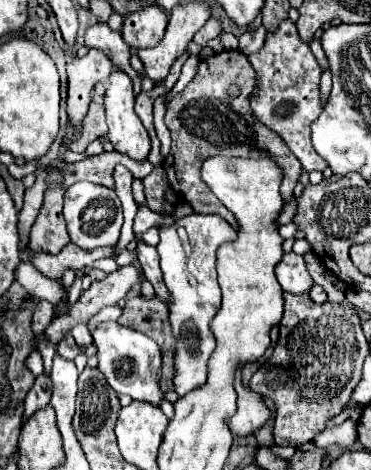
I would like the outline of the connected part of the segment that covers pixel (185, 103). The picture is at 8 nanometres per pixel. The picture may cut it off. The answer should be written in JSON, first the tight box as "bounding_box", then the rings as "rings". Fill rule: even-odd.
{"bounding_box":[162,50,302,224],"rings":[[[224,50],[220,54],[200,60],[194,80],[186,86],[184,92],[172,98],[164,116],[164,122],[170,130],[172,146],[162,168],[166,170],[172,190],[178,192],[186,202],[190,202],[194,212],[220,214],[230,224],[234,224],[234,216],[230,216],[230,212],[226,212],[222,204],[218,204],[214,194],[208,194],[206,184],[202,184],[202,178],[198,176],[202,160],[206,160],[206,156],[214,156],[220,152],[222,156],[254,156],[254,158],[262,156],[278,162],[284,170],[284,180],[282,180],[284,202],[292,198],[292,188],[296,186],[302,172],[298,158],[286,144],[282,144],[282,138],[278,138],[274,132],[270,132],[270,128],[266,128],[252,116],[250,94],[254,92],[254,88],[256,88],[256,76],[254,68],[250,68],[248,58],[242,52]],[[232,84],[240,88],[240,94],[236,98],[228,94],[228,88]]]}

